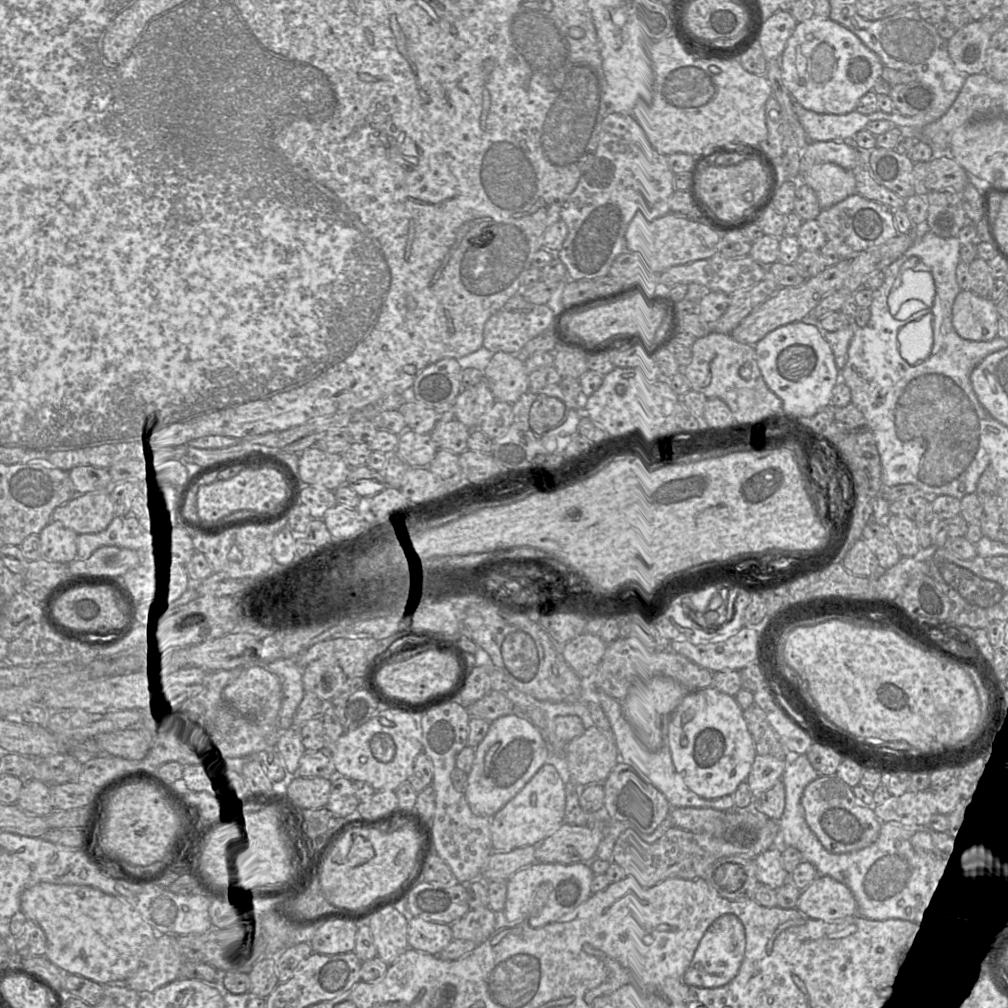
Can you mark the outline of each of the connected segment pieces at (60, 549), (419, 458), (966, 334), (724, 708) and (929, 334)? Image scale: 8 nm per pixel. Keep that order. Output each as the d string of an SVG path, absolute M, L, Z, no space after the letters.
M51 520L39 533L41 559L70 563L77 557L78 534L60 521Z
M406 429L399 434L395 452L410 467L428 467L438 449L430 433Z
M961 290L952 308L953 327L959 336L970 341L991 341L998 337L1000 314L989 298Z
M713 687L686 695L666 720L665 744L687 787L705 799L731 795L744 782L756 757L743 709L734 696Z
M926 313L918 320L908 322L898 333L902 357L910 364L919 364L931 354L933 347L933 315Z

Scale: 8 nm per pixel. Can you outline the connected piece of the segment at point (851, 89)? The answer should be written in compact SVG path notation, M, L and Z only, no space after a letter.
M814 16L799 22L788 39L780 61L781 77L794 101L807 110L819 114L844 115L856 110L859 100L881 78L884 65L850 30L830 18Z

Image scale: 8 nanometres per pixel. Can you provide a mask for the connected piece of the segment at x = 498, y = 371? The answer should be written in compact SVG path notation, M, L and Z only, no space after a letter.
M497 351L483 370L483 380L496 401L513 404L528 391L529 374L521 355Z

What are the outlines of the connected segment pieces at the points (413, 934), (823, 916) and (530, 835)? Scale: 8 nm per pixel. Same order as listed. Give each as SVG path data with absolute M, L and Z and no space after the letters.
M411 918L408 923L409 947L432 955L439 954L453 940L451 925L422 918Z
M829 875L818 876L802 890L795 908L809 918L824 921L844 919L858 912L852 891Z
M545 763L531 780L491 818L493 852L508 852L515 848L538 845L563 824L566 785L553 764Z

